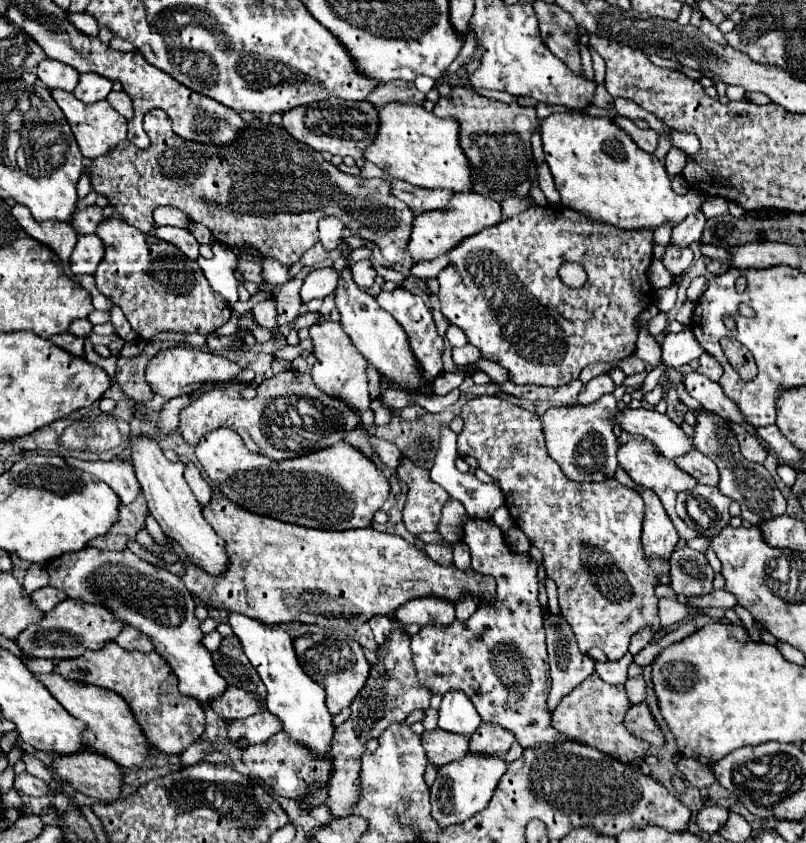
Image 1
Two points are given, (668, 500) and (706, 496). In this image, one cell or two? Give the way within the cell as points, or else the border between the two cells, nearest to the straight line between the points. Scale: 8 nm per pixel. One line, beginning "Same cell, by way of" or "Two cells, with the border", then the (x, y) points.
Two cells, with the border (698, 484), (692, 489), (681, 491), (676, 498), (676, 514), (679, 514), (679, 517), (693, 531), (698, 533), (698, 536)

